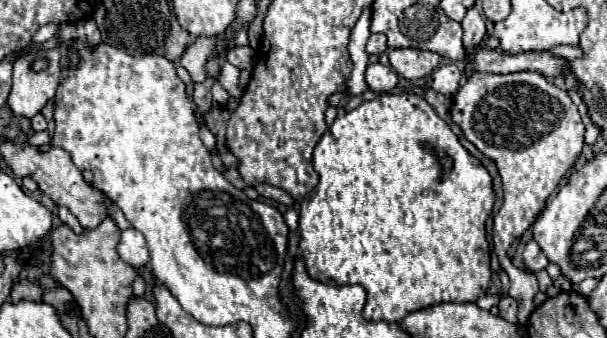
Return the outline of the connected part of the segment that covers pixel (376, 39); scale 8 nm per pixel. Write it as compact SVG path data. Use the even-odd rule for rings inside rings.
M372 34L370 40L368 40L368 46L366 46L366 52L368 54L386 52L386 38L384 38L384 34Z

